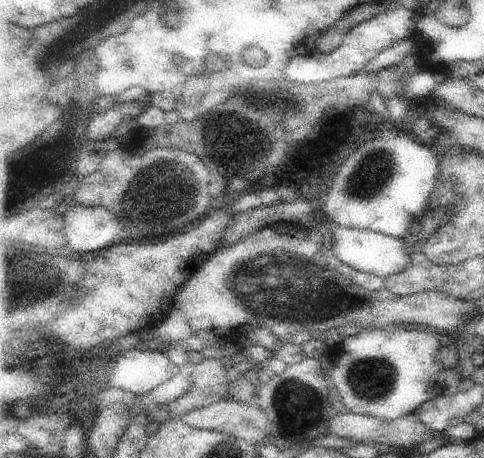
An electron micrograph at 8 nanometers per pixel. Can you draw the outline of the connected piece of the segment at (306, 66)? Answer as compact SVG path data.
M392 6L380 14L374 14L370 20L364 20L352 26L350 32L342 39L342 44L332 54L324 56L314 50L308 54L308 58L292 56L288 62L288 70L286 70L288 80L302 82L302 84L320 84L320 82L336 80L340 76L354 76L360 70L364 70L368 62L372 62L388 46L408 38L414 30L414 24L416 24L416 18L413 11L402 8L402 6Z

